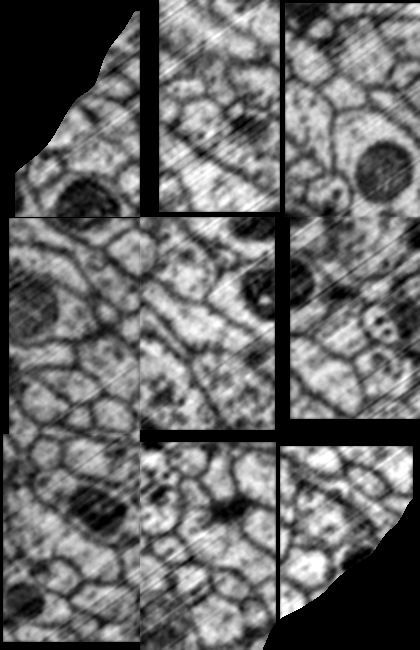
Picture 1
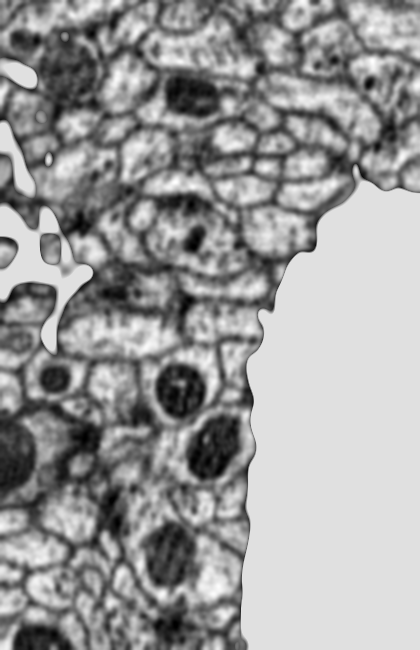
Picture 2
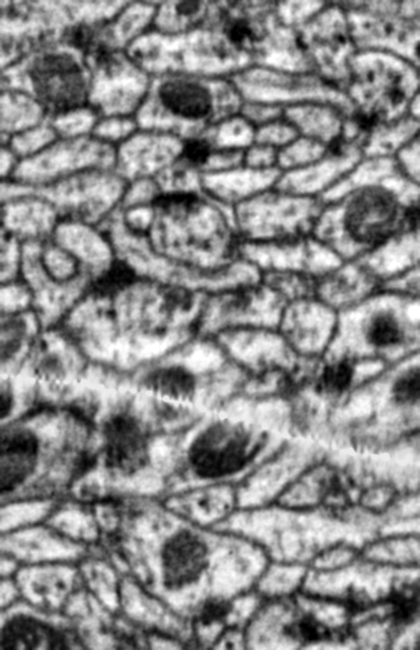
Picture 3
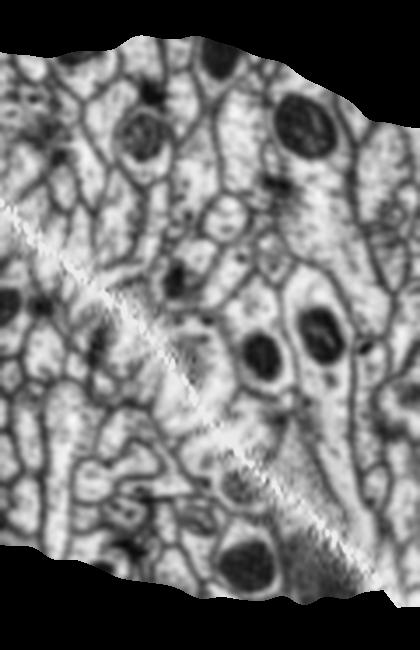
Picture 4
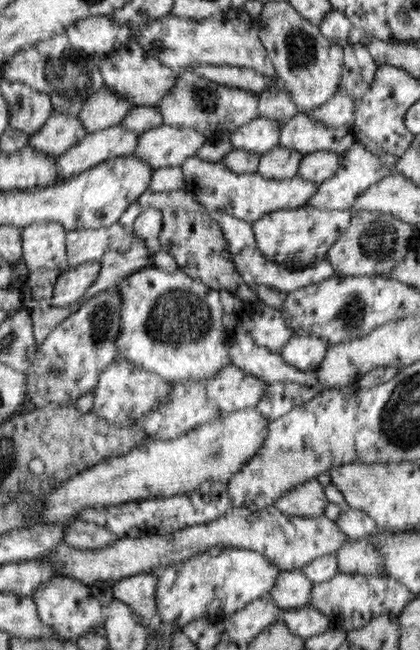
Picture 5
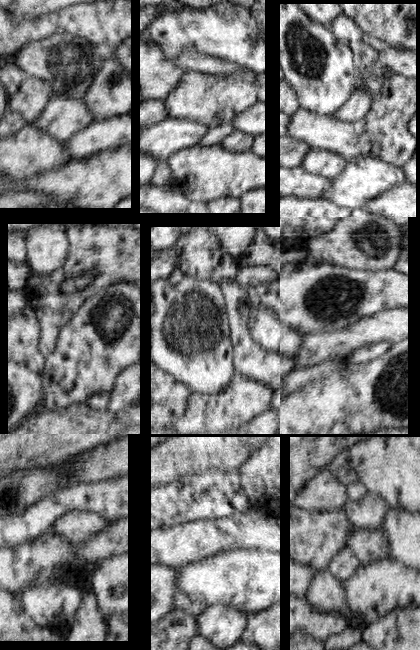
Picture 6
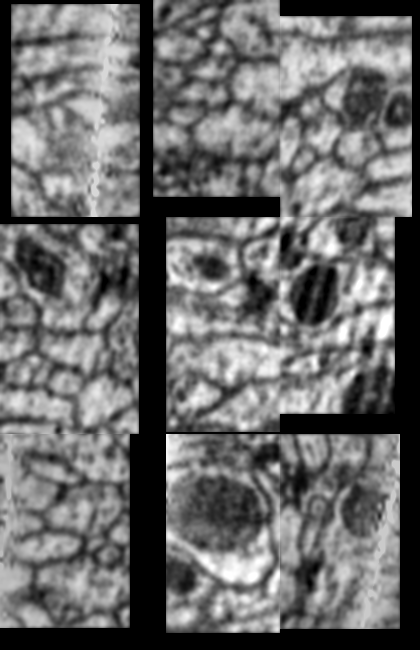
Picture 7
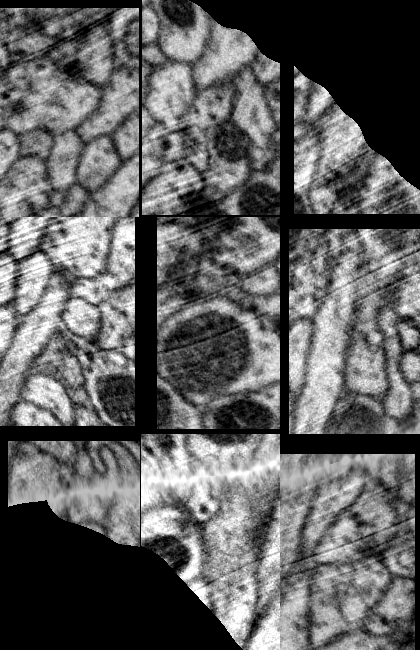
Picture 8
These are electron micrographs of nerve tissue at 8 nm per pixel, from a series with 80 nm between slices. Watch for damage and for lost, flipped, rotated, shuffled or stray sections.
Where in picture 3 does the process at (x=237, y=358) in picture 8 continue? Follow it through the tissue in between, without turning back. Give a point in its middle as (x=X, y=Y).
(x=139, y=324)

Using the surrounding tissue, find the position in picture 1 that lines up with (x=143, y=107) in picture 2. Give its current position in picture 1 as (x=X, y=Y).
(x=137, y=527)

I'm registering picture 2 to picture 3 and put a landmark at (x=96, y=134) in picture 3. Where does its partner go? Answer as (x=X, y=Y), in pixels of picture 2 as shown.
(x=105, y=135)

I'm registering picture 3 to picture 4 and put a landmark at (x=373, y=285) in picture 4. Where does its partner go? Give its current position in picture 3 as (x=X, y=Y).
(x=288, y=479)

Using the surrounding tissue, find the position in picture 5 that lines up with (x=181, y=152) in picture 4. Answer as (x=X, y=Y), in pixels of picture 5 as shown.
(x=368, y=282)

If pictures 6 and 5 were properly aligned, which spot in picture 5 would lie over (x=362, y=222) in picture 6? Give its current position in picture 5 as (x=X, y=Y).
(x=371, y=224)

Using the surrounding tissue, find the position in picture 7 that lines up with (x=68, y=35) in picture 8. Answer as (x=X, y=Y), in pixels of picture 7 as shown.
(x=123, y=265)

